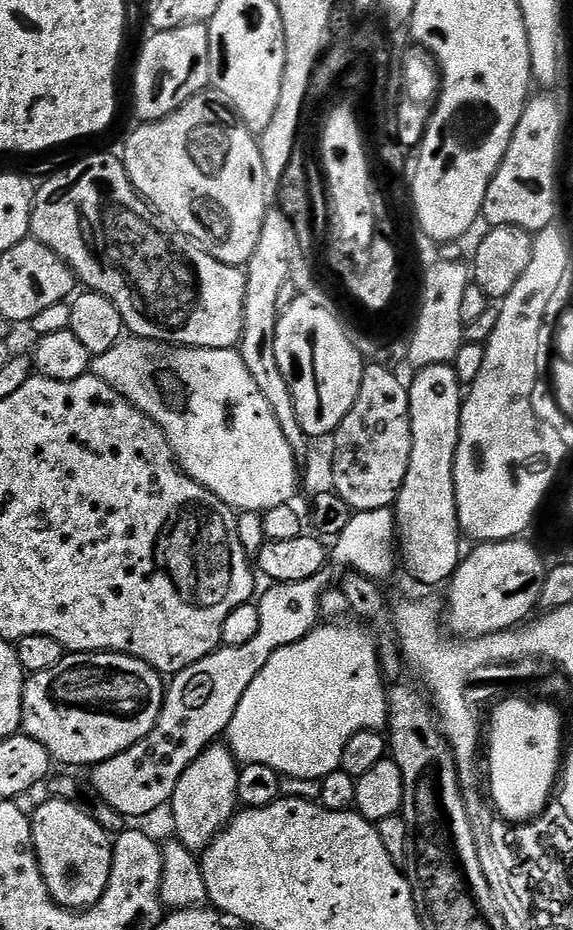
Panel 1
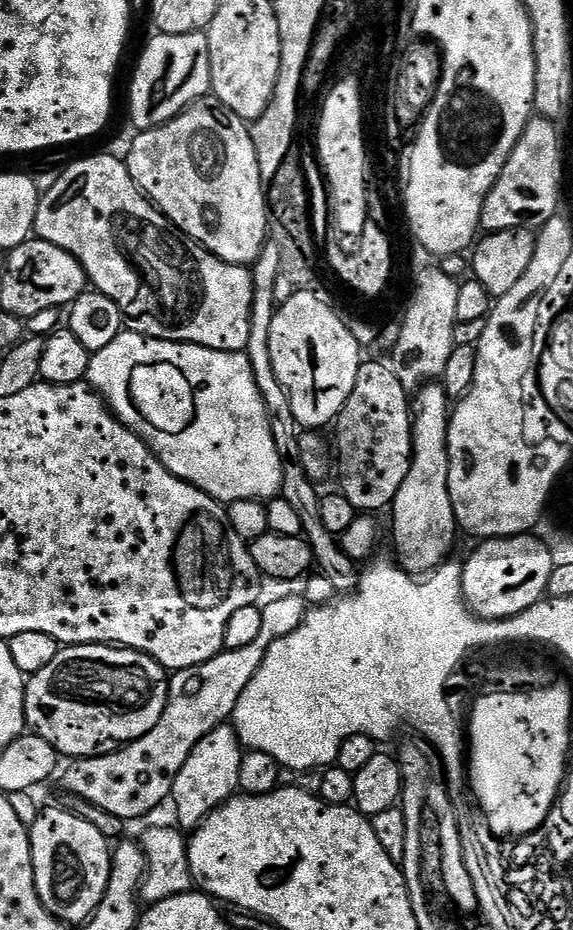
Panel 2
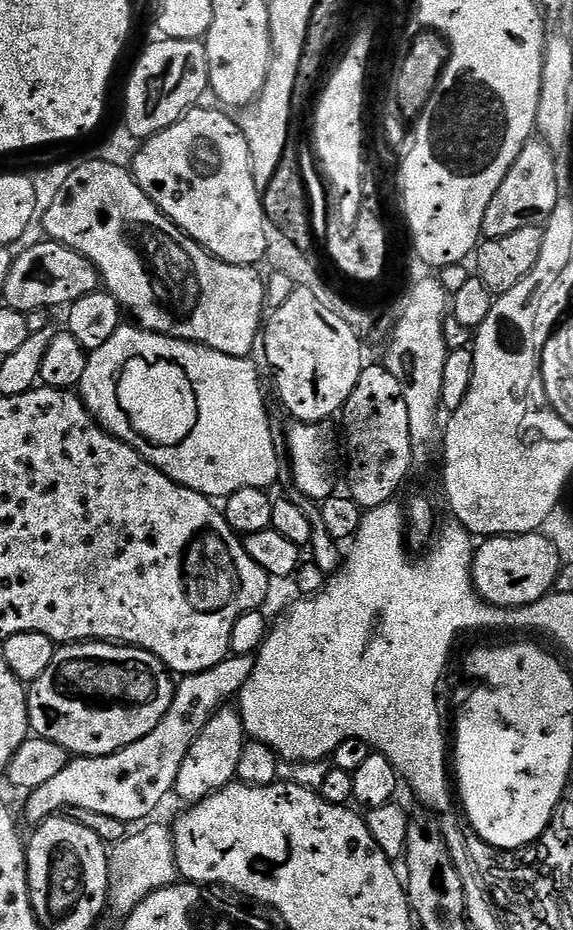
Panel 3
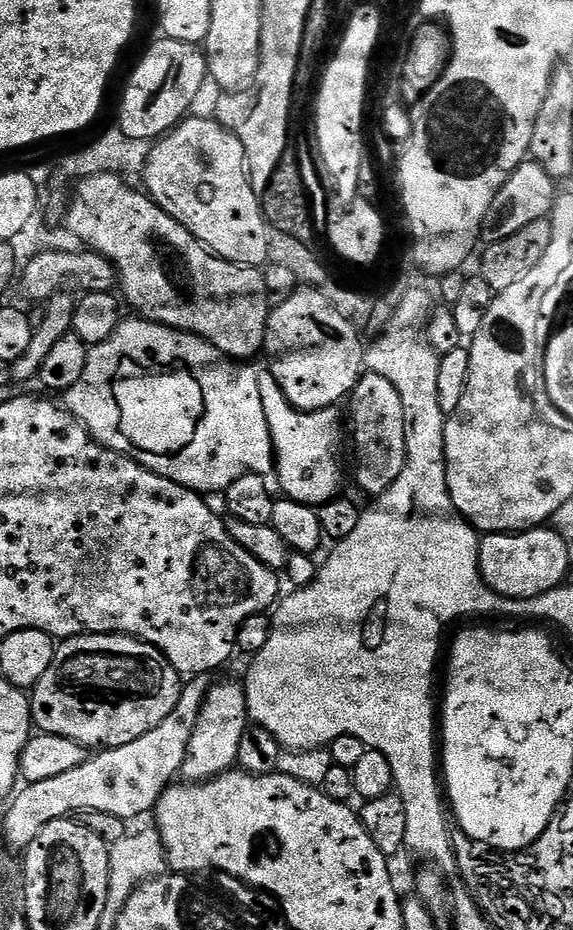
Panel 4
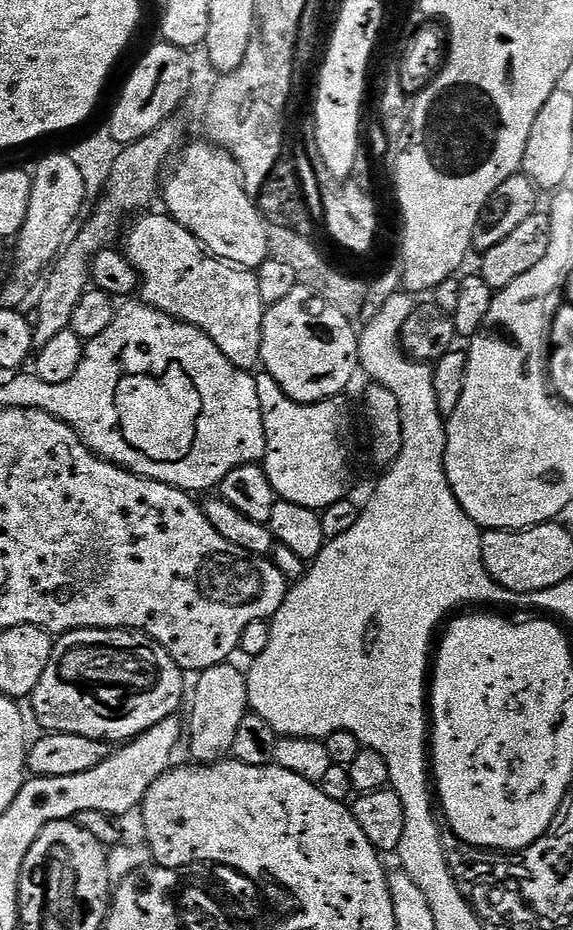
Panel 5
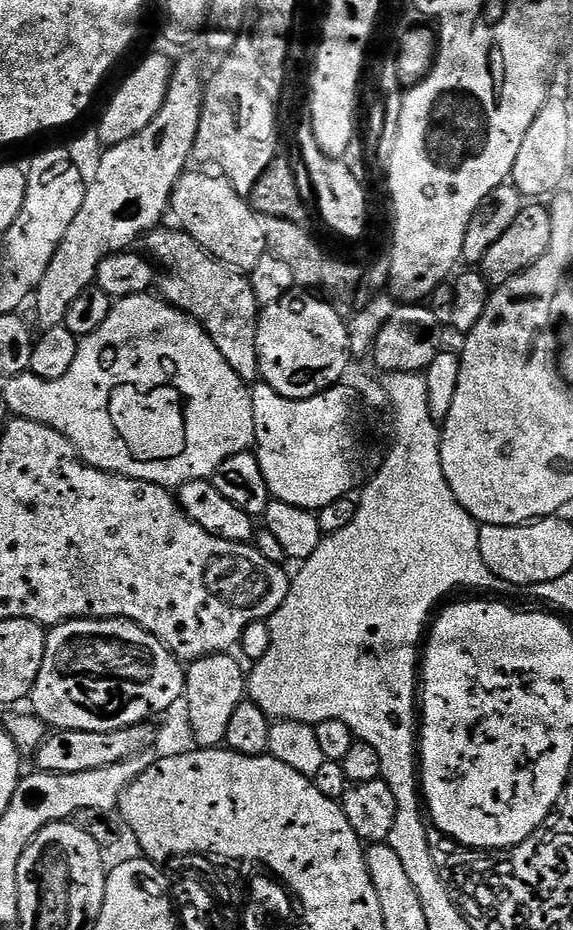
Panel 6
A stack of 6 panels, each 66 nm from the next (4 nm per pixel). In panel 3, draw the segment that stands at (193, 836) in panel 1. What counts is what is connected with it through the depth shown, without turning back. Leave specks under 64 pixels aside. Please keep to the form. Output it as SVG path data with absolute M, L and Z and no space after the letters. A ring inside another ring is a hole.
M232 706L219 708L210 722L206 722L202 734L198 734L194 746L190 746L188 756L182 758L182 770L178 770L175 795L180 795L185 800L183 803L191 806L233 783L245 742L246 733L239 711Z

